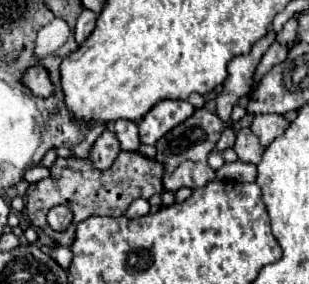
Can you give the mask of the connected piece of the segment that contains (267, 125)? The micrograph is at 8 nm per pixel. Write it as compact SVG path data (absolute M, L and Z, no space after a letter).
M266 114L266 116L256 116L254 118L254 122L252 122L252 132L260 138L260 142L262 142L262 146L266 148L266 146L270 146L270 142L274 140L274 138L278 138L284 130L286 130L286 126L288 126L290 122L284 118L284 116L272 116L272 114Z

